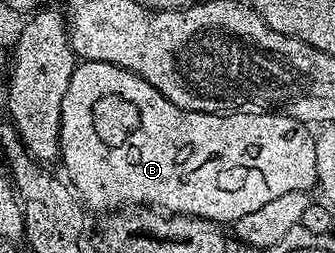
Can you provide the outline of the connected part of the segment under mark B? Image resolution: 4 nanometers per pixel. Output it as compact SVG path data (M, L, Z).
M81 61L76 66L71 75L71 83L67 83L67 95L63 95L63 111L61 112L61 155L60 160L65 161L64 176L71 182L72 188L83 198L84 204L90 210L93 209L109 209L105 211L121 211L130 205L133 207L140 206L142 203L153 203L149 201L161 201L160 208L168 211L173 215L184 215L187 217L202 217L208 221L215 221L218 223L236 223L239 219L243 219L243 215L249 214L251 211L256 211L258 207L263 207L267 203L271 203L271 199L279 199L279 195L287 195L287 191L299 191L304 193L312 190L318 184L316 175L316 157L315 157L315 143L313 142L313 134L308 124L296 121L290 117L285 116L284 113L200 113L199 111L187 111L172 105L162 93L155 87L151 87L151 83L147 83L142 77L137 74L129 72L127 69L121 69L117 65L111 63L103 63L102 61Z

